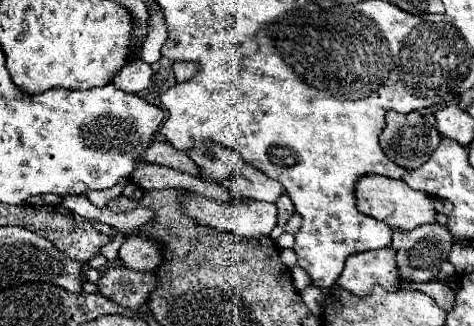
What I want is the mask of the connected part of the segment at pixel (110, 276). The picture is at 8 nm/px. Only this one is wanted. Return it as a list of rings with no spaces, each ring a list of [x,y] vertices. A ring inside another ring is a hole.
[[[112,266],[104,272],[102,280],[98,282],[100,294],[116,300],[124,308],[138,310],[156,288],[158,276],[154,272],[140,272],[130,270],[124,266]]]

